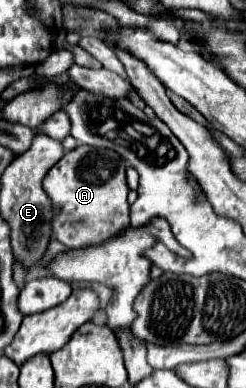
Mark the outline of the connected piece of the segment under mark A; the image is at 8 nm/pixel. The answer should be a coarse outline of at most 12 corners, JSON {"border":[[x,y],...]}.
{"border":[[79,145],[49,169],[69,249],[129,225],[127,163]]}

